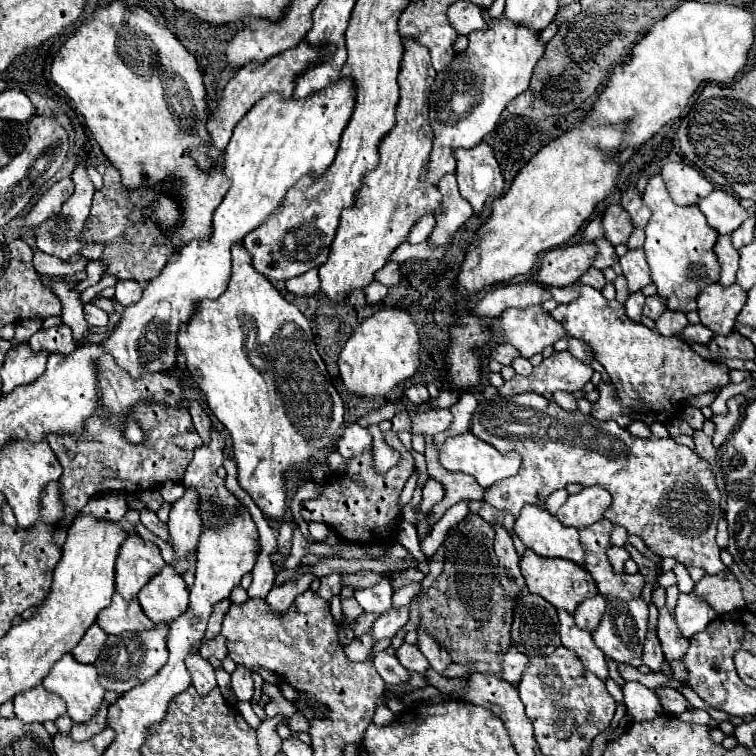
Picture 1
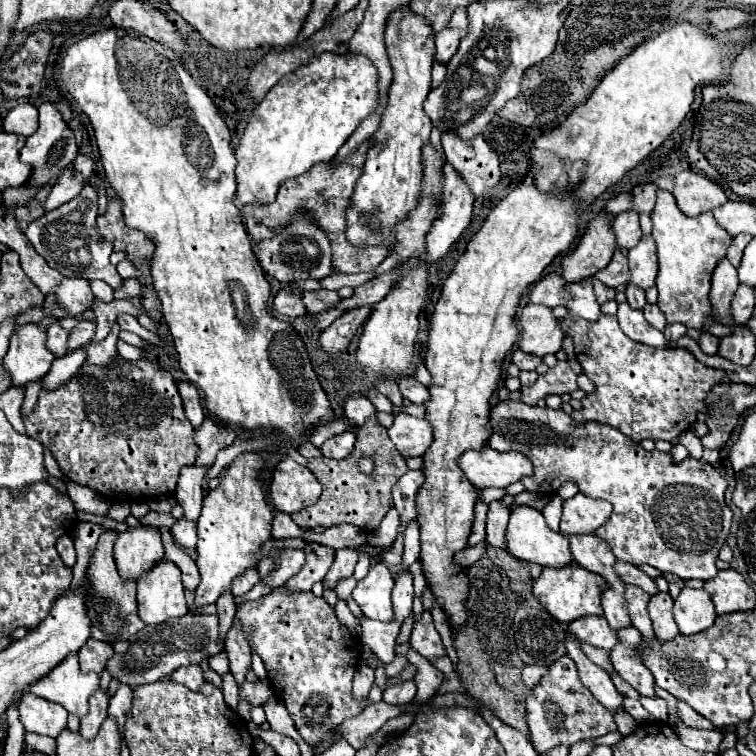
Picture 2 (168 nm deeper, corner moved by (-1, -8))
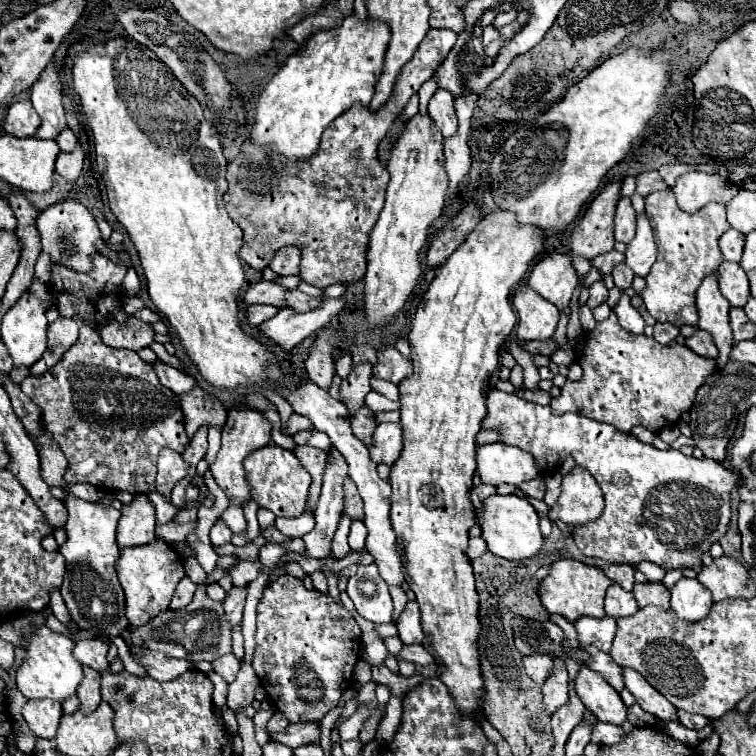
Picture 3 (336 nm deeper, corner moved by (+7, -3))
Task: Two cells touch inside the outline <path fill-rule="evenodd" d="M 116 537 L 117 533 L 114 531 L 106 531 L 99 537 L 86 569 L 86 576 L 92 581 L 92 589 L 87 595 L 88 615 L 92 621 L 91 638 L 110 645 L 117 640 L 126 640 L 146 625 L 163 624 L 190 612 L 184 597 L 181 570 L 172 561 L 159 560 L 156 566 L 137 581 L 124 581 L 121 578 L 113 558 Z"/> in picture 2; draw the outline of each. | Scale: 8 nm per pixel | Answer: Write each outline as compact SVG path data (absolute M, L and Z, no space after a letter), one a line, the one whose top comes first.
M106 531L98 539L92 551L87 577L92 581L92 589L87 595L88 615L92 621L91 638L113 645L117 640L126 640L143 630L147 624L141 622L137 607L137 581L124 581L113 558L113 543L117 533Z
M159 560L156 566L137 580L137 607L141 622L147 625L163 624L172 618L185 616L190 609L184 594L181 570L172 561Z

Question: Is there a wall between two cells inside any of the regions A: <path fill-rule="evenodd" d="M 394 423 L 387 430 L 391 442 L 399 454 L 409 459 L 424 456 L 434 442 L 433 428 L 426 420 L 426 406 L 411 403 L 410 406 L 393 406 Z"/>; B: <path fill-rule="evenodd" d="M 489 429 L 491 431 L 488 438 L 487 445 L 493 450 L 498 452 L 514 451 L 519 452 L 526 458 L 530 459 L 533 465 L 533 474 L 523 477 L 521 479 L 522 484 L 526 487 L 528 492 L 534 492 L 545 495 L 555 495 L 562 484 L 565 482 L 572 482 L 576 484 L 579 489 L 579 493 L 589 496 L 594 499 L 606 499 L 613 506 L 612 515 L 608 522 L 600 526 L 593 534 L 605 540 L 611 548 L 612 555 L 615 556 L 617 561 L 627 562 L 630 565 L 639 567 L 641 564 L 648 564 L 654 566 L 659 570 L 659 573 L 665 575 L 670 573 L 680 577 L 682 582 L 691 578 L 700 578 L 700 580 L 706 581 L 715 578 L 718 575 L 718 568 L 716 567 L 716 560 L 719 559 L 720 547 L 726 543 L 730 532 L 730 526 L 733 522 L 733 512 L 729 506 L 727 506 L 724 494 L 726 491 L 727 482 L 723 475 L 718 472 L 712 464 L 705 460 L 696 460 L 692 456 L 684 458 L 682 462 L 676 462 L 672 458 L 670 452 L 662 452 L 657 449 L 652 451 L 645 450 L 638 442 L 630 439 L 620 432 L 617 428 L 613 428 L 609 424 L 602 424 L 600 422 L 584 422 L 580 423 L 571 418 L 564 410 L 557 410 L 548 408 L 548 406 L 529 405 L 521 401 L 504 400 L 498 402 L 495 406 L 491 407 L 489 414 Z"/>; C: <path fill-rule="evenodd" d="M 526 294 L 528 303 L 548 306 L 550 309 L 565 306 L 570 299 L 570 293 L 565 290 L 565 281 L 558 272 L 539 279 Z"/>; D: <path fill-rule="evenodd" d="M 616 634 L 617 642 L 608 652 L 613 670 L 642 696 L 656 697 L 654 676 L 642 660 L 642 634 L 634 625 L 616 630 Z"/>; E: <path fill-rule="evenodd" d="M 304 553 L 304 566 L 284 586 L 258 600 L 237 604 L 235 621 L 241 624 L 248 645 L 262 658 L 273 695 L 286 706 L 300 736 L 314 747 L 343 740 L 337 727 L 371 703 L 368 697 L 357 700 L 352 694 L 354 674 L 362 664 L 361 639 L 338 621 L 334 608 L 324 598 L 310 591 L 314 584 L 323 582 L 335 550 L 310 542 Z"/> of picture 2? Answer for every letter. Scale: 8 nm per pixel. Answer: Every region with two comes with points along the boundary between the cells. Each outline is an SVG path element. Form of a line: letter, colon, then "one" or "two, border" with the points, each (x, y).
A: two, border (395, 413), (403, 411), (410, 415), (424, 417)
B: one
C: one
D: one
E: two, border (285, 584), (291, 592), (310, 592)

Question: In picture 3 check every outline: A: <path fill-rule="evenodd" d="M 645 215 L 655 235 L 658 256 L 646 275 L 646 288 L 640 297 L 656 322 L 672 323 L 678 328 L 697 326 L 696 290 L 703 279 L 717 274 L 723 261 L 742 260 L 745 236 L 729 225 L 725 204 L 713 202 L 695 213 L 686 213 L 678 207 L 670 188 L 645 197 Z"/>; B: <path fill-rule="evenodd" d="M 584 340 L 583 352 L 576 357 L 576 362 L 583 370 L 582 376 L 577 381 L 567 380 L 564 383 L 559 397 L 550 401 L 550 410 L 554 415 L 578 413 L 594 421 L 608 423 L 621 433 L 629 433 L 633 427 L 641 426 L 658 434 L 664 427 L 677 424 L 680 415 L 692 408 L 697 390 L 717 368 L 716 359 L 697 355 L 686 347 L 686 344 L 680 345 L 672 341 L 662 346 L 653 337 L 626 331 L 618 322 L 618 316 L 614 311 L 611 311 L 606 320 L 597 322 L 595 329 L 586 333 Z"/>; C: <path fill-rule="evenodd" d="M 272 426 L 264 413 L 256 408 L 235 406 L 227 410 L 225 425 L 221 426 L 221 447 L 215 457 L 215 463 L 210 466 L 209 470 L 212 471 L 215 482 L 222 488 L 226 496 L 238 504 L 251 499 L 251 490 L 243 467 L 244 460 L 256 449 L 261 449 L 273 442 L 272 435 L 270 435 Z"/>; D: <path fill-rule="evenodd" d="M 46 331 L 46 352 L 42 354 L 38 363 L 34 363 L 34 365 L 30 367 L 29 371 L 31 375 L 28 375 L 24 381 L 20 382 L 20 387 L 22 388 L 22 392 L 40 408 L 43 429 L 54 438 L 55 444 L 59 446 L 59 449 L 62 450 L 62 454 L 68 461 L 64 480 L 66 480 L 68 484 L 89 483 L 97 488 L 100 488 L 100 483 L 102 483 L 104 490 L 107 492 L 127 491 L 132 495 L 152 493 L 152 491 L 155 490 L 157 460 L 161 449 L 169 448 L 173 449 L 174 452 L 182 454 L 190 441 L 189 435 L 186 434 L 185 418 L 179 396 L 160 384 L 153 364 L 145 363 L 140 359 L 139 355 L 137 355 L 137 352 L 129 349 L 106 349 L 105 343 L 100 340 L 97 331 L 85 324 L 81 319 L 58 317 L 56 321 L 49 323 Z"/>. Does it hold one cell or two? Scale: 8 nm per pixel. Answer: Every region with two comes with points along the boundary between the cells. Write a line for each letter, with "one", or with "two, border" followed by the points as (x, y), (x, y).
A: two, border (730, 228), (718, 239), (718, 246), (725, 260)
B: one
C: one
D: two, border (78, 319), (77, 340), (56, 364), (41, 374), (31, 375)

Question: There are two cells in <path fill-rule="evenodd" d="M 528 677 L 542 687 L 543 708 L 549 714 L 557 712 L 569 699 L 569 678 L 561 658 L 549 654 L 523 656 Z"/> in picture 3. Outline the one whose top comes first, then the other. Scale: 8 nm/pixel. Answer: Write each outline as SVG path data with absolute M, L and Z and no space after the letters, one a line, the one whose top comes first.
M549 654L523 656L523 664L528 677L542 686L553 670L553 658Z
M553 658L553 670L546 683L541 686L543 708L549 714L557 712L569 699L569 678L561 658Z

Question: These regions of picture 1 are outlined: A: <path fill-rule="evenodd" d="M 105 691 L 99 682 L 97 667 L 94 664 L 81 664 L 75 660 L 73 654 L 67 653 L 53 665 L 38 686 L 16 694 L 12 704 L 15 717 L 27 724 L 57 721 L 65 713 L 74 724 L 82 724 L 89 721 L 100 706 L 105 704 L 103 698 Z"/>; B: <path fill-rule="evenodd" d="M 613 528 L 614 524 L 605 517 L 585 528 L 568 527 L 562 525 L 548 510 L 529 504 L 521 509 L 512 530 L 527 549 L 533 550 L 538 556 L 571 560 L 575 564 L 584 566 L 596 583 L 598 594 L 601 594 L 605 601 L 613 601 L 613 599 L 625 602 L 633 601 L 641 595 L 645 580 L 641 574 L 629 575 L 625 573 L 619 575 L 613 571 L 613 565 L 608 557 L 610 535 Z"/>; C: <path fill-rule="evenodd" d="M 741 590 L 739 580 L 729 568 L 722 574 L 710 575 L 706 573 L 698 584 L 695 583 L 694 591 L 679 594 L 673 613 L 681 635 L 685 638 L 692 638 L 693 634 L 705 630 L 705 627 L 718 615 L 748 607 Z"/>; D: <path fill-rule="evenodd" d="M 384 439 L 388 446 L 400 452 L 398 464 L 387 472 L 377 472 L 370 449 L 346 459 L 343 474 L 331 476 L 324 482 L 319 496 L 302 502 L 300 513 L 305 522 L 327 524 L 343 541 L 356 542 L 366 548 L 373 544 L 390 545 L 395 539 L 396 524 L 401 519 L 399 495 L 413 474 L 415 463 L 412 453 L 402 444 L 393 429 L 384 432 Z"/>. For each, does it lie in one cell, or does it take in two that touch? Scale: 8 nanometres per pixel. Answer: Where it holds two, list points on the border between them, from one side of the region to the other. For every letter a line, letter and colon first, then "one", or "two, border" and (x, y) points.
A: two, border (39, 683), (48, 691), (55, 693), (61, 698), (66, 712)
B: two, border (579, 529), (578, 536), (584, 550), (584, 565)
C: two, border (694, 590), (705, 601), (718, 614)
D: one

